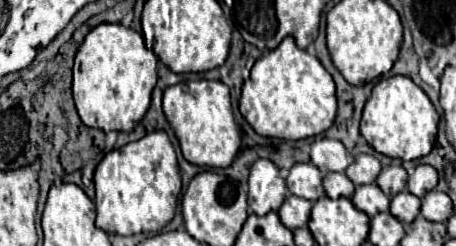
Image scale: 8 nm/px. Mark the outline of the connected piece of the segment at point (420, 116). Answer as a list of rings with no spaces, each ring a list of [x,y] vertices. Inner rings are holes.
[[[394,75],[374,85],[362,111],[360,133],[378,153],[412,161],[432,151],[438,119],[440,117],[428,95],[410,77]]]

